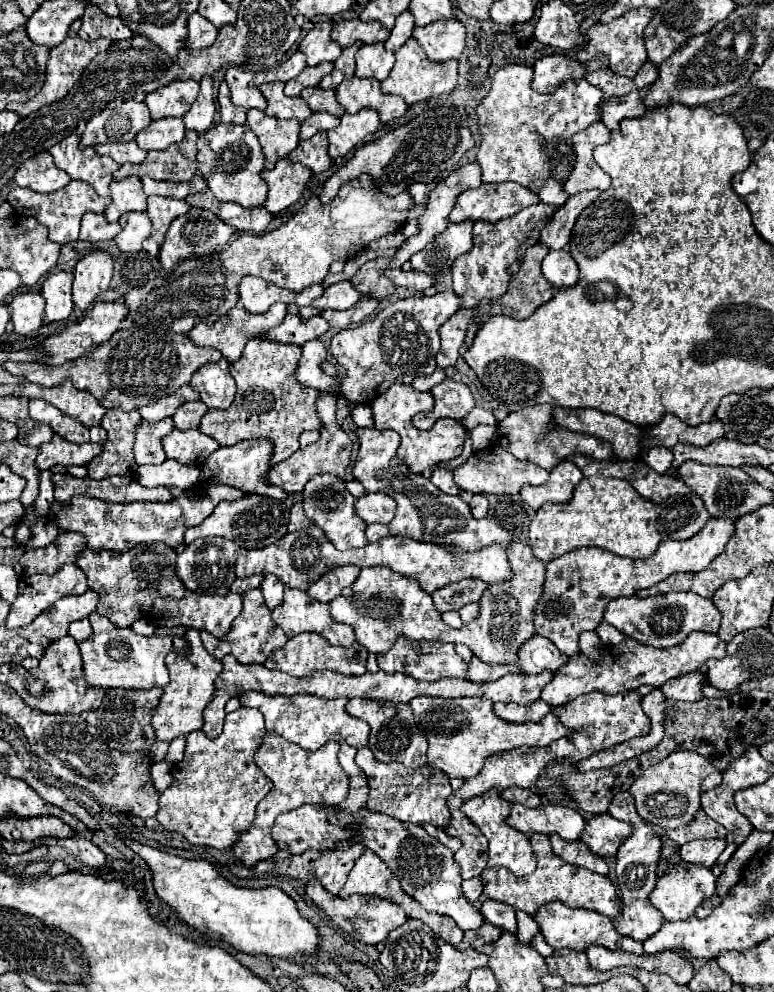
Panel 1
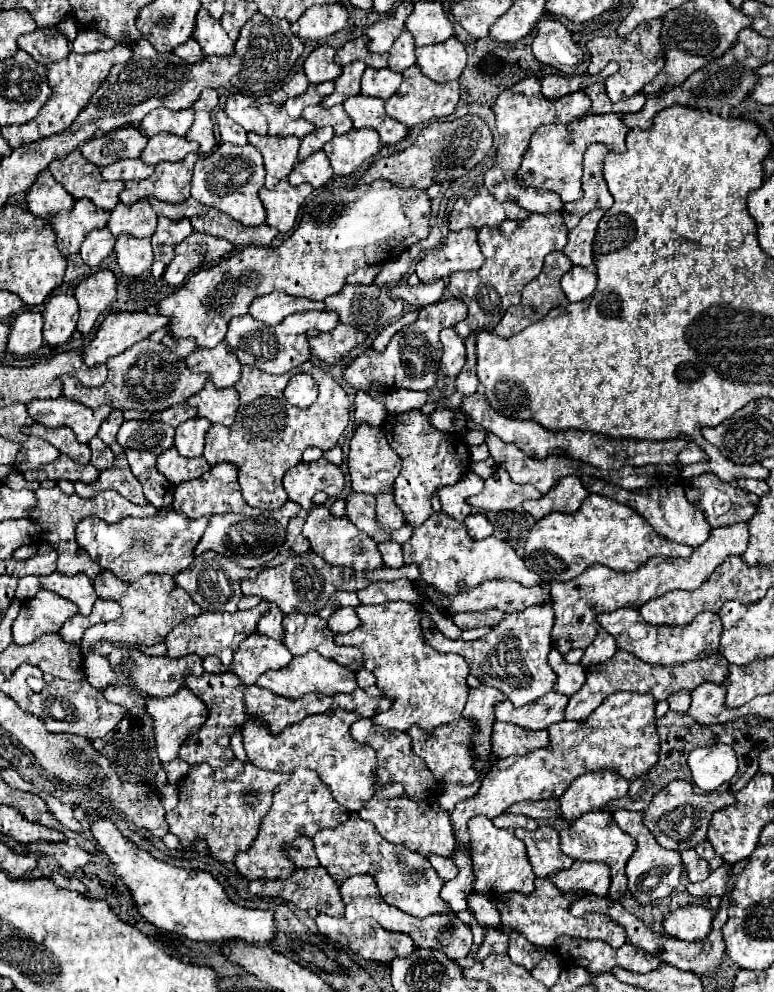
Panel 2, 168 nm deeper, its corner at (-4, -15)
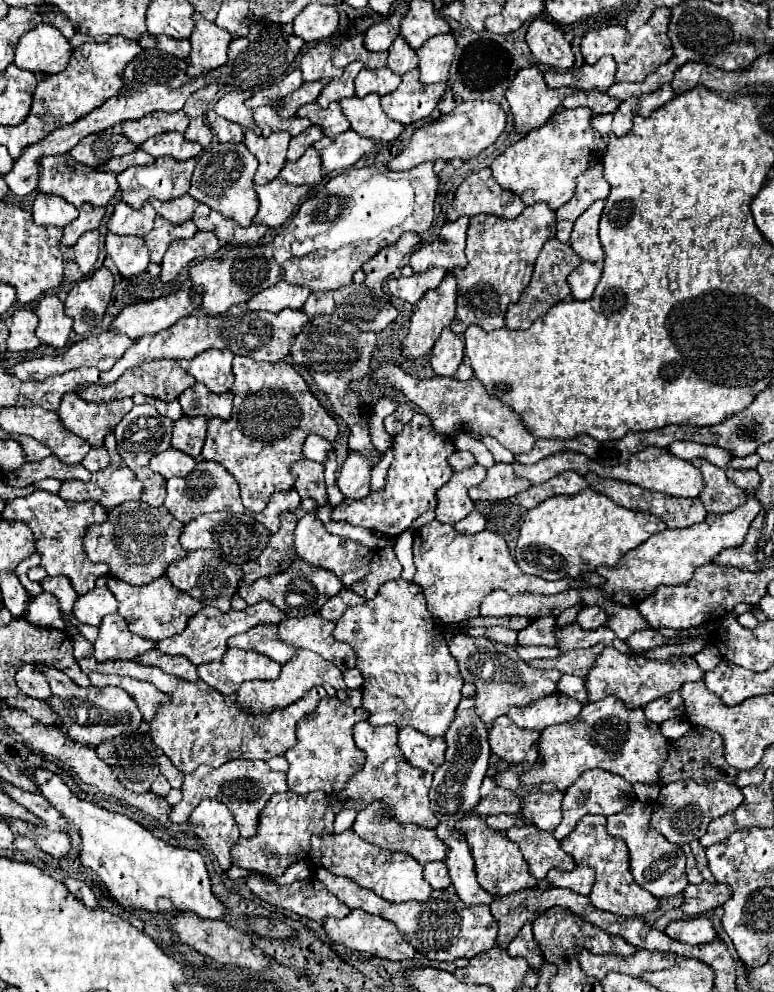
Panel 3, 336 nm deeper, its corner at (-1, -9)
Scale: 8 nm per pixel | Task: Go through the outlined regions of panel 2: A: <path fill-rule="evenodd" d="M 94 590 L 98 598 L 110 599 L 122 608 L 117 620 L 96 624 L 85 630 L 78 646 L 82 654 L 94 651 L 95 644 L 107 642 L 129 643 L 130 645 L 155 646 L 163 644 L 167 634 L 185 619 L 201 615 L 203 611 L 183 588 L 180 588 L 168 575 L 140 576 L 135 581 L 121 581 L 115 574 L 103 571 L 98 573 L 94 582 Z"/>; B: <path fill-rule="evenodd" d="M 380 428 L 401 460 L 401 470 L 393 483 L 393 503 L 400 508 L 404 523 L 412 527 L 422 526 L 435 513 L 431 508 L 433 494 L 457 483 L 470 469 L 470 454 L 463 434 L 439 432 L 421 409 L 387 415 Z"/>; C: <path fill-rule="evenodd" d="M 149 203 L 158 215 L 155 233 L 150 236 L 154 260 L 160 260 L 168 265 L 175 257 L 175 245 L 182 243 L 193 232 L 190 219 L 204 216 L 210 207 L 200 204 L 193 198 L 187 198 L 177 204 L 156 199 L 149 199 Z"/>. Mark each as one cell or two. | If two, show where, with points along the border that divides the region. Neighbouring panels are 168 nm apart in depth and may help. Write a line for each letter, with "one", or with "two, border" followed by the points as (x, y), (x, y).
A: one
B: one
C: two, border (158, 216), (165, 215), (173, 220), (189, 219)

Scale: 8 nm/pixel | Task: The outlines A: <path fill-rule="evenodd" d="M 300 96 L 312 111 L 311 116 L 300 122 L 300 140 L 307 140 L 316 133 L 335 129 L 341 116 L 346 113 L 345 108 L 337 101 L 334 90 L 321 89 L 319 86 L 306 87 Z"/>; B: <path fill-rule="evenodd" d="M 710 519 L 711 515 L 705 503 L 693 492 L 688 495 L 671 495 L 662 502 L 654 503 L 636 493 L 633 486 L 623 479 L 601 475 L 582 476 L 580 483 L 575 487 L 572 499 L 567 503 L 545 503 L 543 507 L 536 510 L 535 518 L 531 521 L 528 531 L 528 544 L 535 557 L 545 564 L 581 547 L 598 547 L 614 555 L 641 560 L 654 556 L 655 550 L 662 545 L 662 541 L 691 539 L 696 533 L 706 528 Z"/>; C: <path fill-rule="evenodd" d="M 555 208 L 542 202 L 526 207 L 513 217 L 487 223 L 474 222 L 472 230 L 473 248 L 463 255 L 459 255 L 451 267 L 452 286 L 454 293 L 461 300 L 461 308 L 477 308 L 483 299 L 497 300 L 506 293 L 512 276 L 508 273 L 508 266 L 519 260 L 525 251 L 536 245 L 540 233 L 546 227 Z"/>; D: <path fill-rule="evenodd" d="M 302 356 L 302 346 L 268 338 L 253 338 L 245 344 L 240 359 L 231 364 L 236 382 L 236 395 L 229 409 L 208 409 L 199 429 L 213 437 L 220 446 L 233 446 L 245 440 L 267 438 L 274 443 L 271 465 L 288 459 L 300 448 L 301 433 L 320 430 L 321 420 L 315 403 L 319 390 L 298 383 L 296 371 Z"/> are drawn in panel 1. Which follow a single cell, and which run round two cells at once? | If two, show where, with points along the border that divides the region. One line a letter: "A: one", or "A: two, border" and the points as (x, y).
A: two, border (312, 112), (325, 111), (339, 118)
B: one
C: one
D: one

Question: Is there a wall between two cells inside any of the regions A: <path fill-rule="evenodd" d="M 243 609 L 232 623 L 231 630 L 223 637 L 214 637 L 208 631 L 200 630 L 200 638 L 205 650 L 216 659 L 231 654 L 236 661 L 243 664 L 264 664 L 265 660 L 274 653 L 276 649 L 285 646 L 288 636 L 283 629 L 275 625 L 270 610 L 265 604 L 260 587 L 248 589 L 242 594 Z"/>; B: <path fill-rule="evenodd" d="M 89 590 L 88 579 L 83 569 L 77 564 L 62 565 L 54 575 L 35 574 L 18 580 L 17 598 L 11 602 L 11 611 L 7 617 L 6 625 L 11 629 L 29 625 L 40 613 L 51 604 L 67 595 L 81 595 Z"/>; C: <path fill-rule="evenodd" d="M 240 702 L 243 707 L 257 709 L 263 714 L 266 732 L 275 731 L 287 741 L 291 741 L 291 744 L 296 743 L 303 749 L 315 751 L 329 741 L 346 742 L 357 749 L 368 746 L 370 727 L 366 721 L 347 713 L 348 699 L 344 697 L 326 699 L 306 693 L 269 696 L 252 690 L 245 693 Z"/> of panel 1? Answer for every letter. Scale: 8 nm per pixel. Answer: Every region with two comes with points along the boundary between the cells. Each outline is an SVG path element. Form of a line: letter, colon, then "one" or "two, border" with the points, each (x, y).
A: one
B: one
C: one

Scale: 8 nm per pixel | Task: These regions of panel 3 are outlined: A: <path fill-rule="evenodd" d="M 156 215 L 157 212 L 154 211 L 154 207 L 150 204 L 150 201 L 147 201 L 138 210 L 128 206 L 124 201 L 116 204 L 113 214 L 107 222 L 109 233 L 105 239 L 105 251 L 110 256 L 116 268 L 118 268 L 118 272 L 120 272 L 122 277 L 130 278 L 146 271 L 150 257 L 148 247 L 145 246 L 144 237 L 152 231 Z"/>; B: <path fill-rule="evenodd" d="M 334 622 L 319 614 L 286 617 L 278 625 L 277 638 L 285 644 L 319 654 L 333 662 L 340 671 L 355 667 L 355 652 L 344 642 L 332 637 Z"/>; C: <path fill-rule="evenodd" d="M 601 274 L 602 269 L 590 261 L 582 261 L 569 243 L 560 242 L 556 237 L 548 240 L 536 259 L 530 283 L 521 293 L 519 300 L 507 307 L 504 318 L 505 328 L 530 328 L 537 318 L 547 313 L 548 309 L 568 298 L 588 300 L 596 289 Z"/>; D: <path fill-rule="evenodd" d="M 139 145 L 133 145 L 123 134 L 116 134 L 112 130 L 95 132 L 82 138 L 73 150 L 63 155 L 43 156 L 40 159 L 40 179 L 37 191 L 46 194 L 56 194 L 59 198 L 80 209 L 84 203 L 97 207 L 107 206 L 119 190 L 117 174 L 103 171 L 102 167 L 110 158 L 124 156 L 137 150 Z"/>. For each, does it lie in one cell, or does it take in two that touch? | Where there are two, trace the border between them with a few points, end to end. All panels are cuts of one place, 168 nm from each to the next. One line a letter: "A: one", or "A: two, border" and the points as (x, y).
A: two, border (109, 233), (141, 235), (143, 237)
B: one
C: two, border (582, 261), (566, 279), (571, 297)
D: two, border (70, 153), (73, 158), (84, 164), (101, 168)

